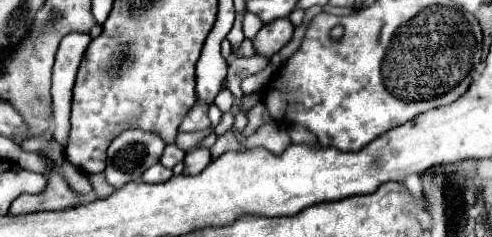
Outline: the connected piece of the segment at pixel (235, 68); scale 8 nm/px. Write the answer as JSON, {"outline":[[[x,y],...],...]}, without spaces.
{"outline":[[[251,56],[251,58],[233,58],[229,60],[229,76],[227,76],[227,88],[231,90],[233,98],[235,98],[235,106],[231,108],[233,114],[239,112],[239,104],[241,104],[241,98],[243,98],[243,92],[239,88],[241,80],[245,76],[251,76],[251,74],[257,74],[261,72],[265,66],[269,64],[269,58],[265,56]]]}

